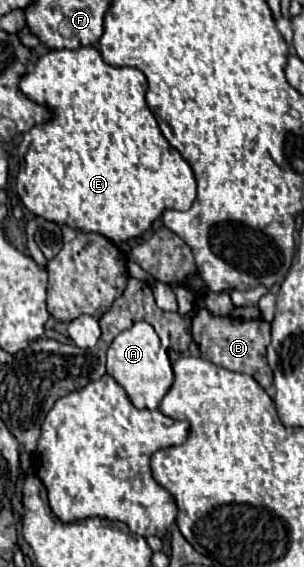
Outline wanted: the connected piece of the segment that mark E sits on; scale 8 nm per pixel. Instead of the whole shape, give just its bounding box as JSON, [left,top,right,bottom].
[16,47,196,245]

